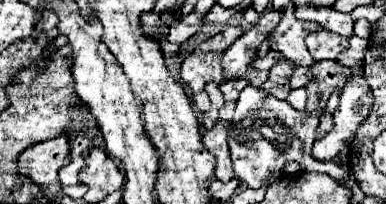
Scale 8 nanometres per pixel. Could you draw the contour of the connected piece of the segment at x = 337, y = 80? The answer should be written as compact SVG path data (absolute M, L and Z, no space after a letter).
M324 60L312 65L312 73L314 73L314 79L306 85L306 91L308 91L306 113L322 115L326 111L328 97L334 91L342 89L350 79L350 67L344 67L338 61Z

